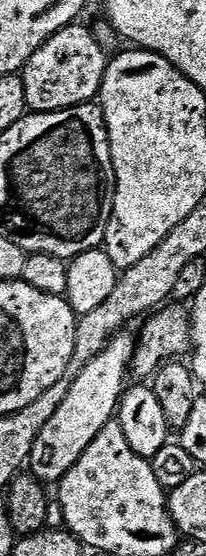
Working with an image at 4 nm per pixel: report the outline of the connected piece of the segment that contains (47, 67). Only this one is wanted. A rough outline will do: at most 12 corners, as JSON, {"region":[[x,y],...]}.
{"region":[[87,26],[57,32],[21,71],[28,111],[98,99],[109,57]]}

